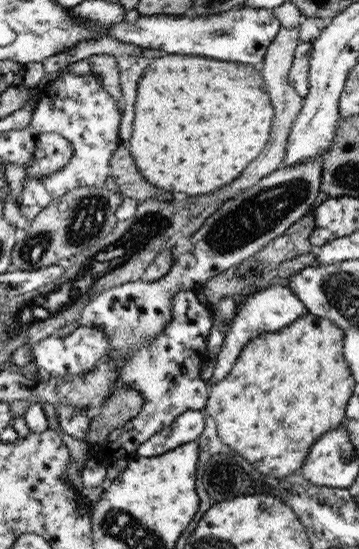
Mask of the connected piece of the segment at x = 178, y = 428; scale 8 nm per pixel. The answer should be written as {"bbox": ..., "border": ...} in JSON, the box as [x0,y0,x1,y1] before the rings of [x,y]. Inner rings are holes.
{"bbox":[136,411,206,457],"border":[[[186,411],[165,429],[137,447],[136,457],[157,457],[180,445],[198,440],[205,428],[206,415],[202,411]]]}

